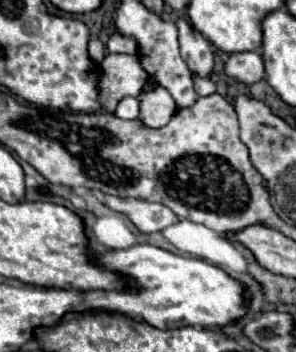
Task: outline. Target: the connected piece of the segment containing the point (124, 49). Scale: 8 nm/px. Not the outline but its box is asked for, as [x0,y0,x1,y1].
[107,33,137,55]

